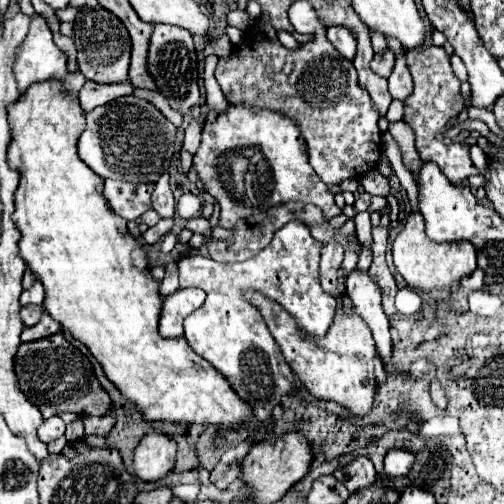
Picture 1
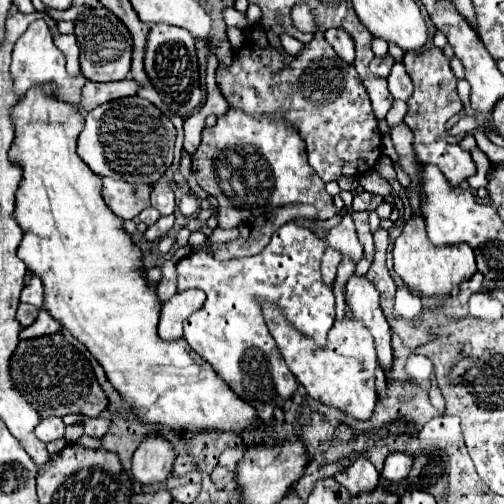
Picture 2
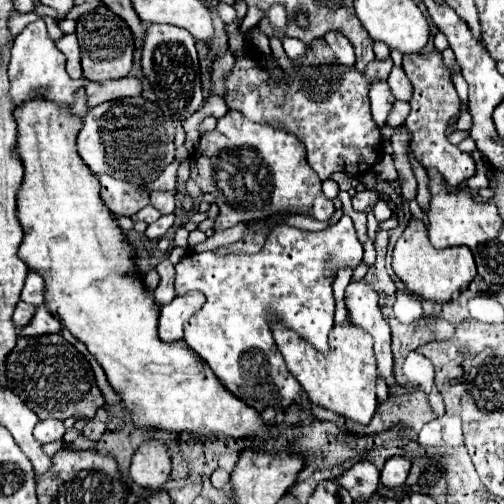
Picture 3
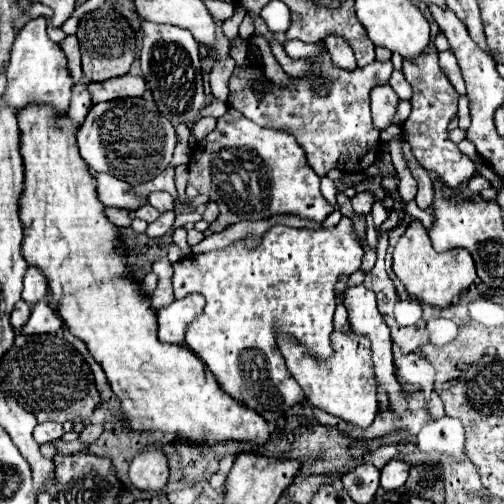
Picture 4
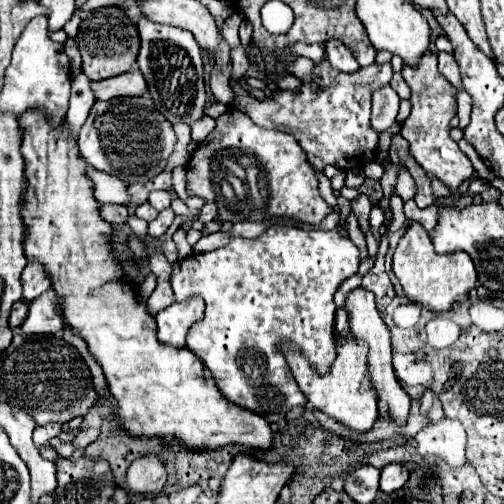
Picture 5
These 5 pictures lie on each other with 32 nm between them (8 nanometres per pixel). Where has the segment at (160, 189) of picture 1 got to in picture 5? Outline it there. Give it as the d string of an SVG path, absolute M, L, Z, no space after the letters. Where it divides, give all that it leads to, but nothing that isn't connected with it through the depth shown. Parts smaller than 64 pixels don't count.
M164 190L150 192L150 196L148 196L148 204L152 204L156 210L164 210L164 208L168 208L170 202L172 202L172 198L170 198L170 194L164 192Z

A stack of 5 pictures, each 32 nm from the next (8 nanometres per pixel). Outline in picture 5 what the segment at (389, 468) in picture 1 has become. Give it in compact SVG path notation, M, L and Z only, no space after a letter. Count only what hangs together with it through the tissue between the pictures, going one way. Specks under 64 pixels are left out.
M392 462L388 466L382 468L382 474L380 474L380 488L390 494L394 490L400 490L408 480L408 468L404 464L398 464L398 462Z

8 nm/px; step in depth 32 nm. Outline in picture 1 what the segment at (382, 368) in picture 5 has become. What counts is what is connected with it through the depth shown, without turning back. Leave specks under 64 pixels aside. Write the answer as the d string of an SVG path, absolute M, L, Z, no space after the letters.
M352 270L346 276L346 294L352 300L352 306L356 308L356 312L360 312L360 316L372 330L380 358L384 362L388 362L390 354L392 354L390 326L388 326L388 318L382 310L382 300L380 300L382 292L380 292L378 284L368 276L368 272Z

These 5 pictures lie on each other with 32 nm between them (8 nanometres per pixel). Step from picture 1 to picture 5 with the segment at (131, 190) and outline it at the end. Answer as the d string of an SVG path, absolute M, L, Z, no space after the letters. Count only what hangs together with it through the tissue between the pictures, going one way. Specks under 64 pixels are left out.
M86 166L86 174L90 176L90 180L94 180L94 196L98 202L102 204L122 204L128 206L130 204L130 196L126 192L128 184L118 180L112 174L106 172L96 172L92 166Z

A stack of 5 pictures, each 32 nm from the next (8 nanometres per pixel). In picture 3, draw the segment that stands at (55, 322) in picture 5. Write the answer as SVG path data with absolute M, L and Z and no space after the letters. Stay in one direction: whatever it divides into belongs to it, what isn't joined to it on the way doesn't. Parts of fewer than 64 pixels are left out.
M42 304L36 308L36 316L32 318L32 322L20 330L20 336L42 336L42 334L60 332L60 330L62 330L60 320L52 318L48 308Z

